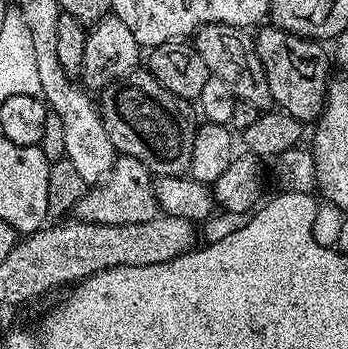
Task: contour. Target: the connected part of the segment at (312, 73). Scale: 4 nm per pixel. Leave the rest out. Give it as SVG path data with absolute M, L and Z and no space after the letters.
M275 26L267 27L259 29L261 32L254 39L254 47L256 57L264 67L273 105L301 122L315 122L324 109L330 79L328 56L324 53L325 45Z

